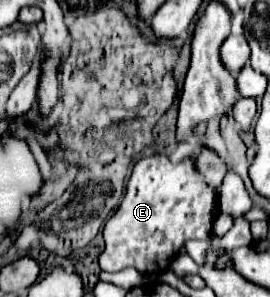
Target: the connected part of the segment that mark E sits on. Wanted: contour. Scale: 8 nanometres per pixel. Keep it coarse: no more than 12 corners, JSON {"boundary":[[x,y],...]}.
{"boundary":[[196,160],[134,164],[98,264],[164,274],[210,236],[218,188]]}

